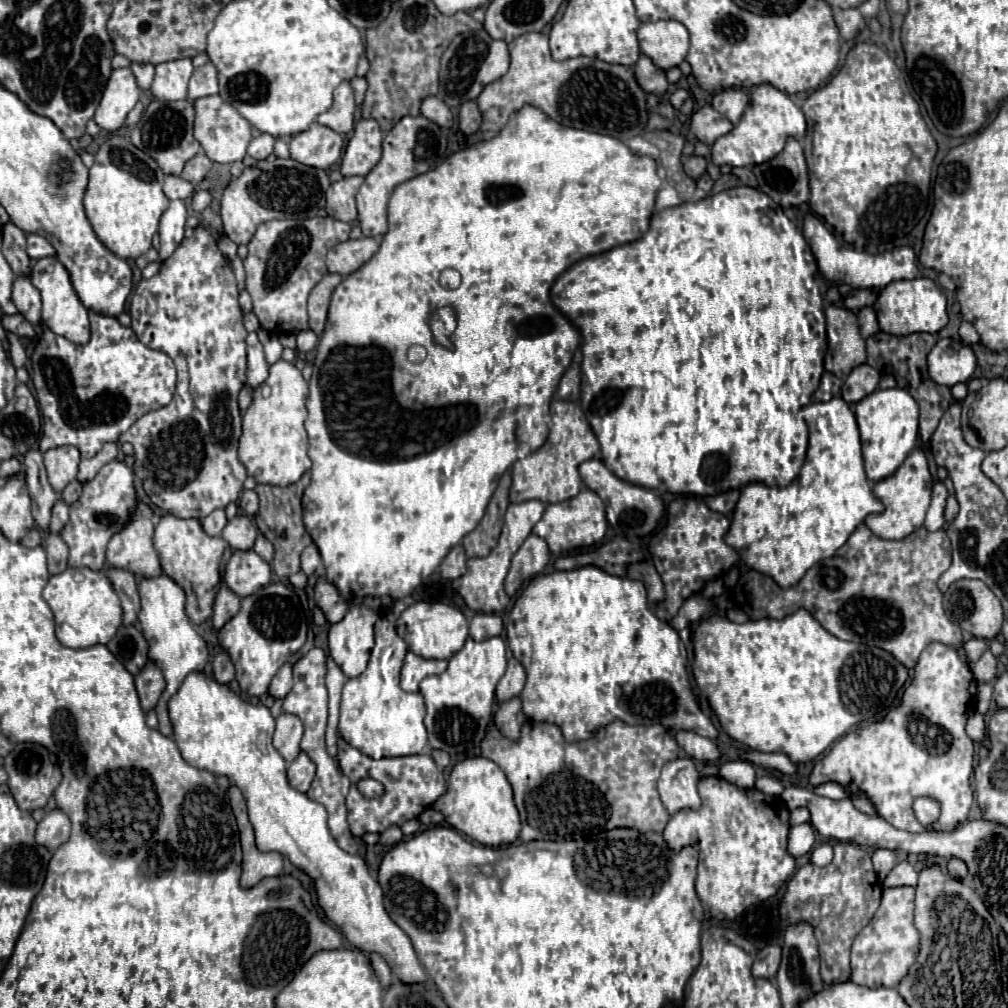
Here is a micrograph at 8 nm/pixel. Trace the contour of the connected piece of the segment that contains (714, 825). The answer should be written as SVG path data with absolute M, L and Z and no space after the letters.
M720 776L702 778L698 784L698 792L702 796L700 810L682 810L670 818L662 836L664 842L678 842L676 850L684 846L692 846L700 852L698 864L698 878L696 878L696 892L700 902L710 910L710 914L718 920L734 920L740 916L748 906L756 902L764 902L772 898L786 878L794 872L794 856L786 852L786 836L788 836L788 808L782 798L772 798L762 794L760 790L740 790L730 782L722 780Z

